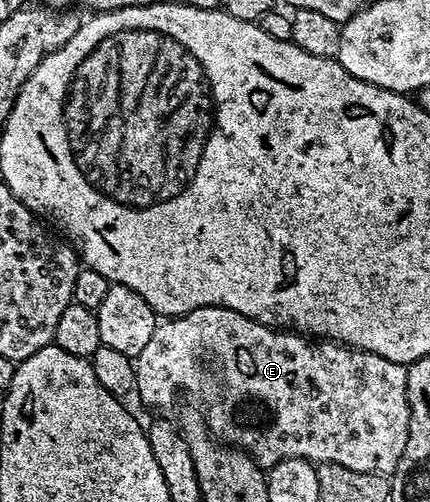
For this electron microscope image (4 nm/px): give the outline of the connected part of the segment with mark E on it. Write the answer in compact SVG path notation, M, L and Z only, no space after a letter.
M199 308L185 316L175 318L164 318L157 323L154 334L150 334L150 342L142 349L142 354L134 357L136 366L135 391L140 392L144 400L164 400L176 392L176 384L180 388L196 388L204 384L208 376L204 373L204 359L209 356L212 359L212 368L220 379L220 385L216 388L216 401L206 411L208 431L215 439L229 445L235 446L248 453L261 468L267 470L282 462L286 458L303 458L311 460L313 464L337 464L346 466L346 470L358 470L366 474L378 474L379 476L391 477L396 471L398 462L406 450L406 438L410 434L410 402L406 390L407 367L398 362L390 362L390 358L382 358L373 352L363 352L361 348L353 348L335 342L321 342L316 338L309 338L303 334L267 328L266 325L258 323L257 320L246 318L229 308Z

